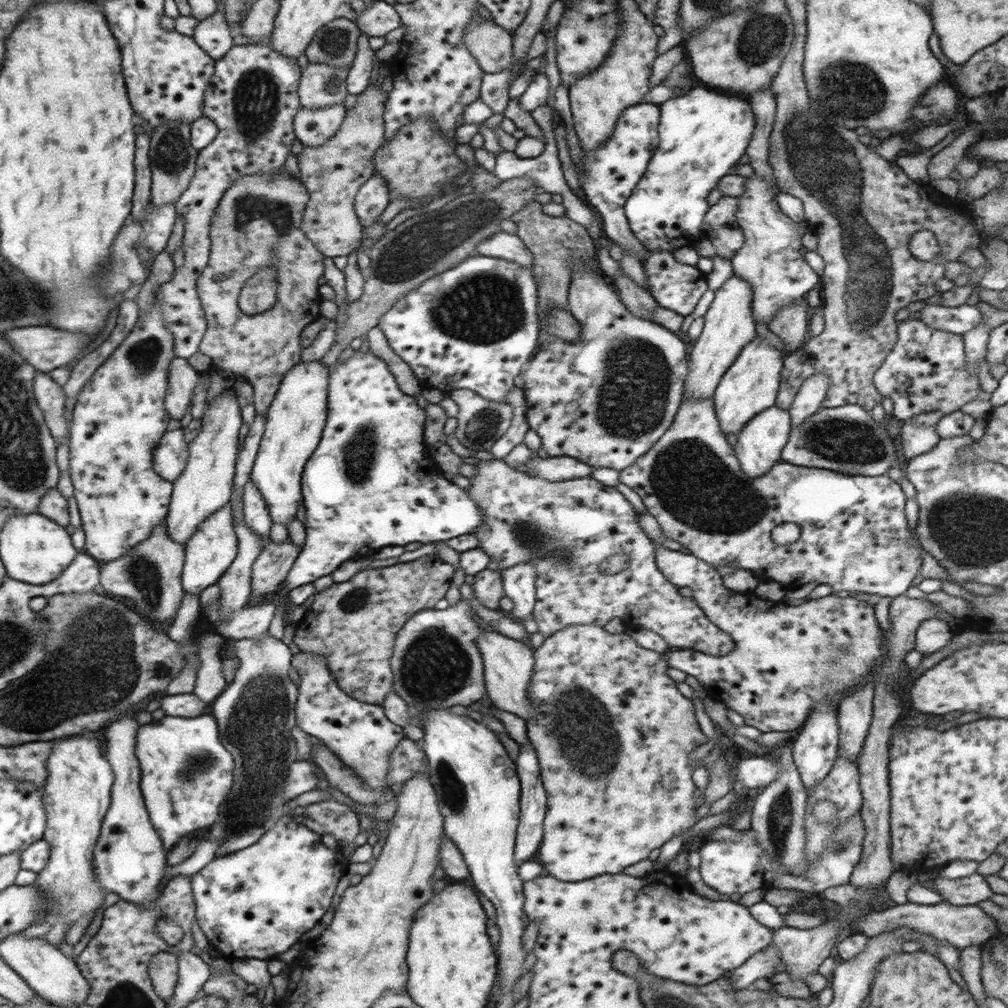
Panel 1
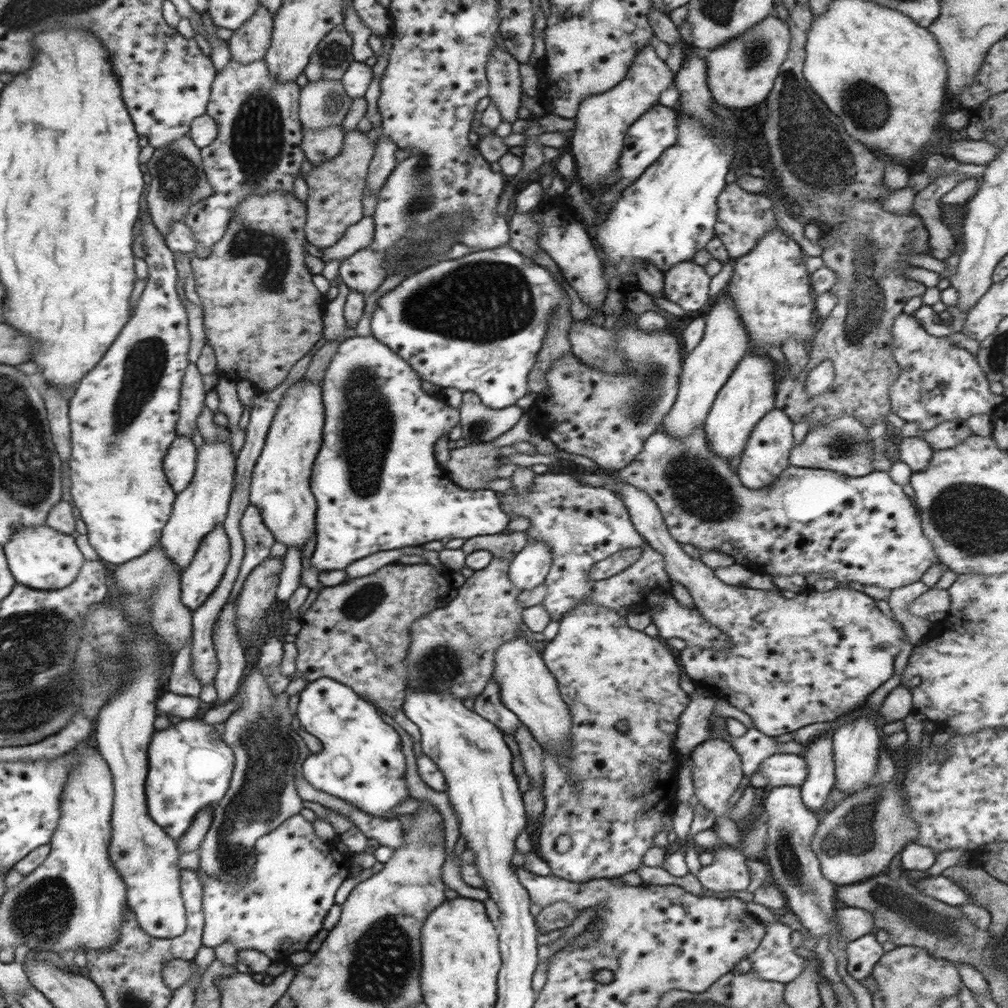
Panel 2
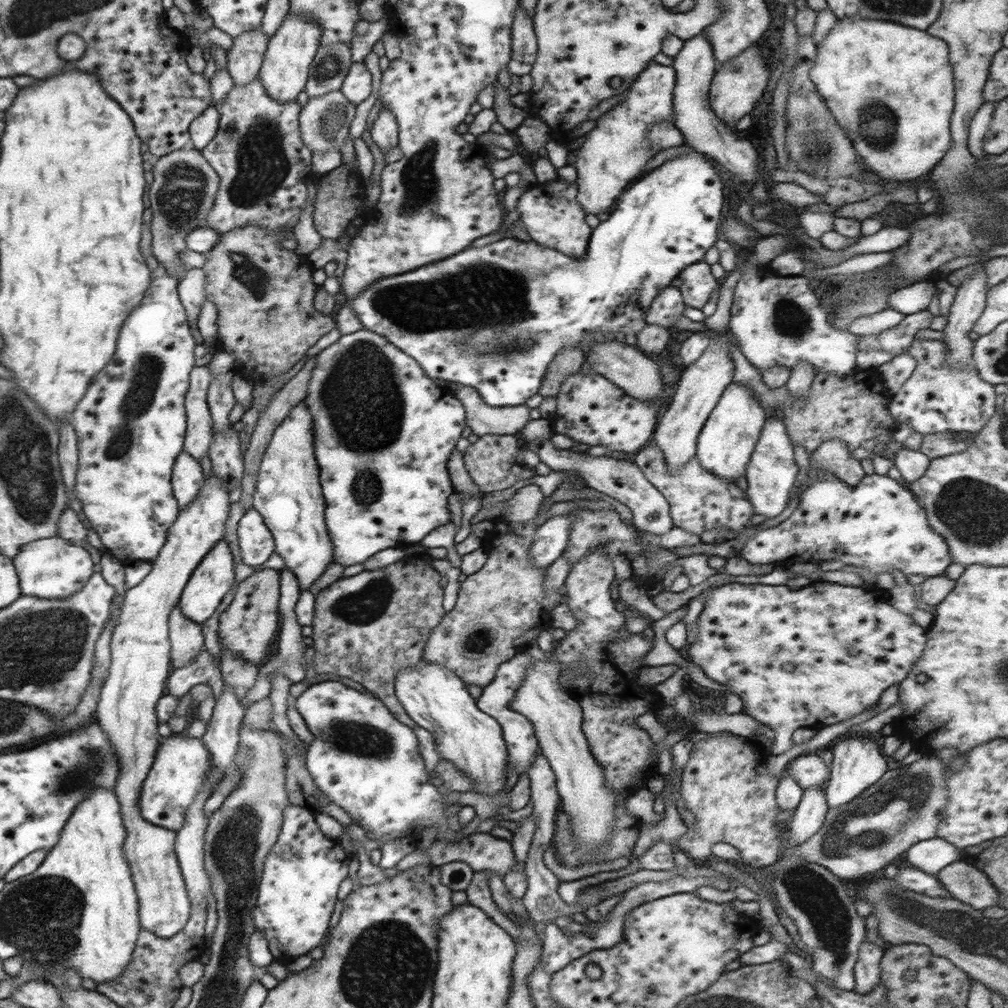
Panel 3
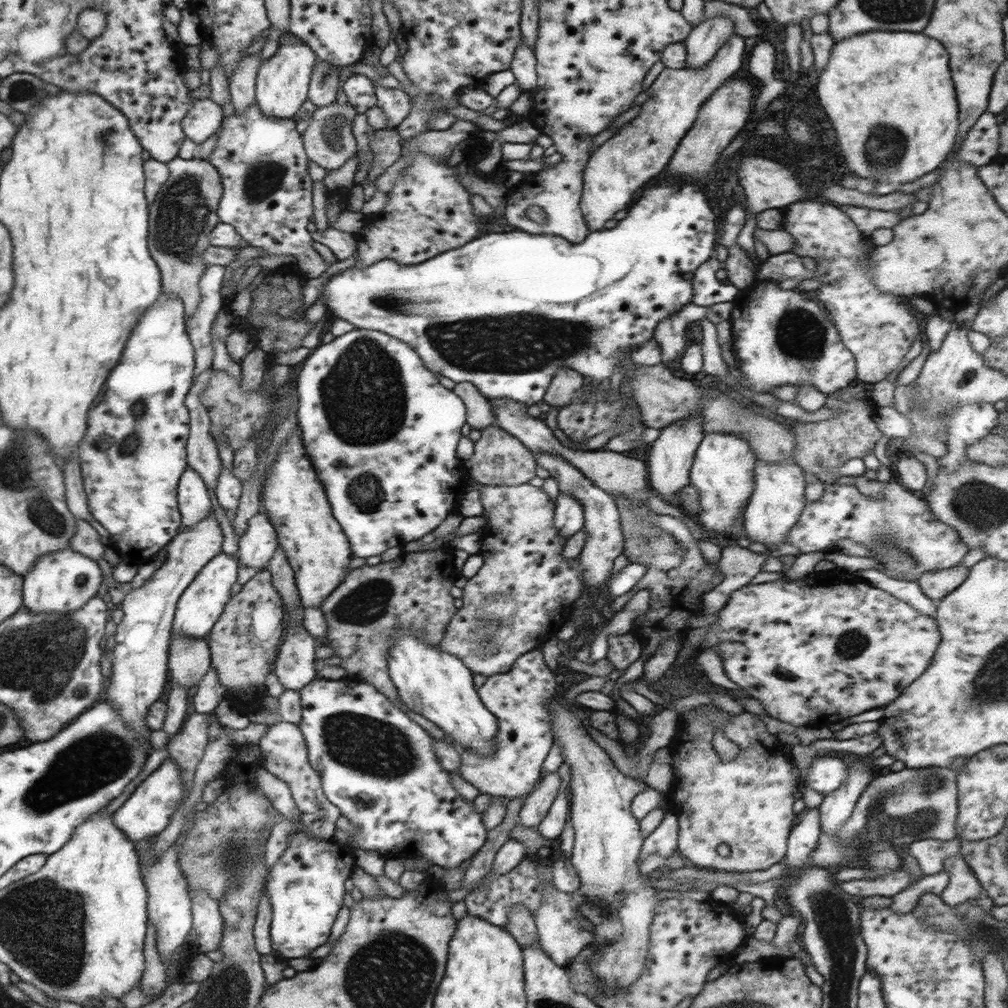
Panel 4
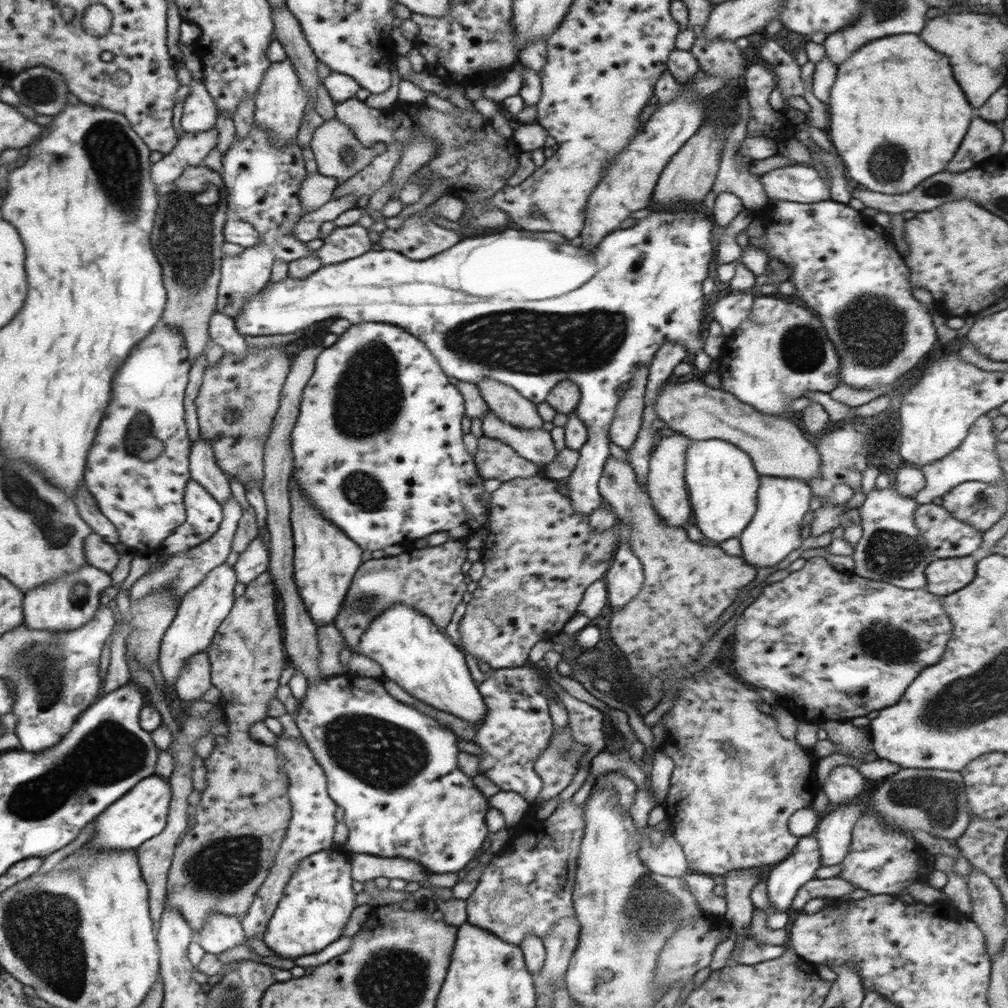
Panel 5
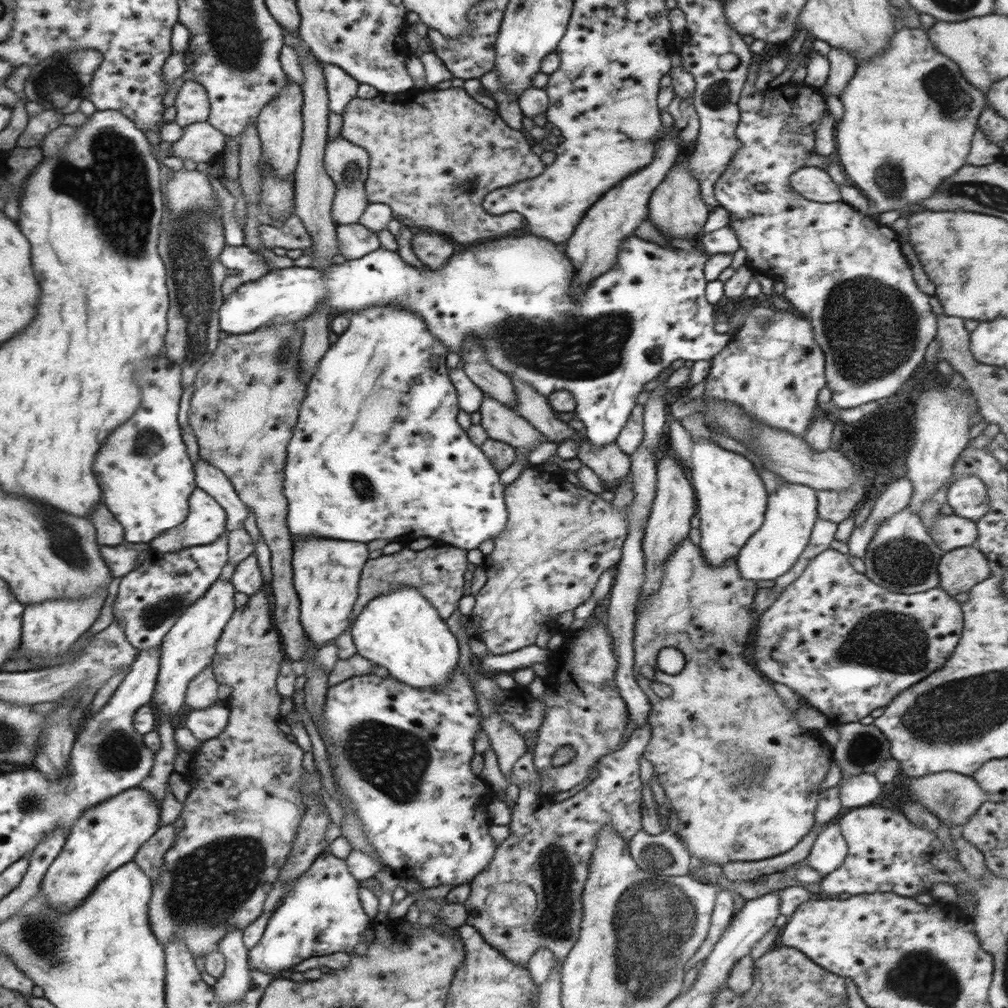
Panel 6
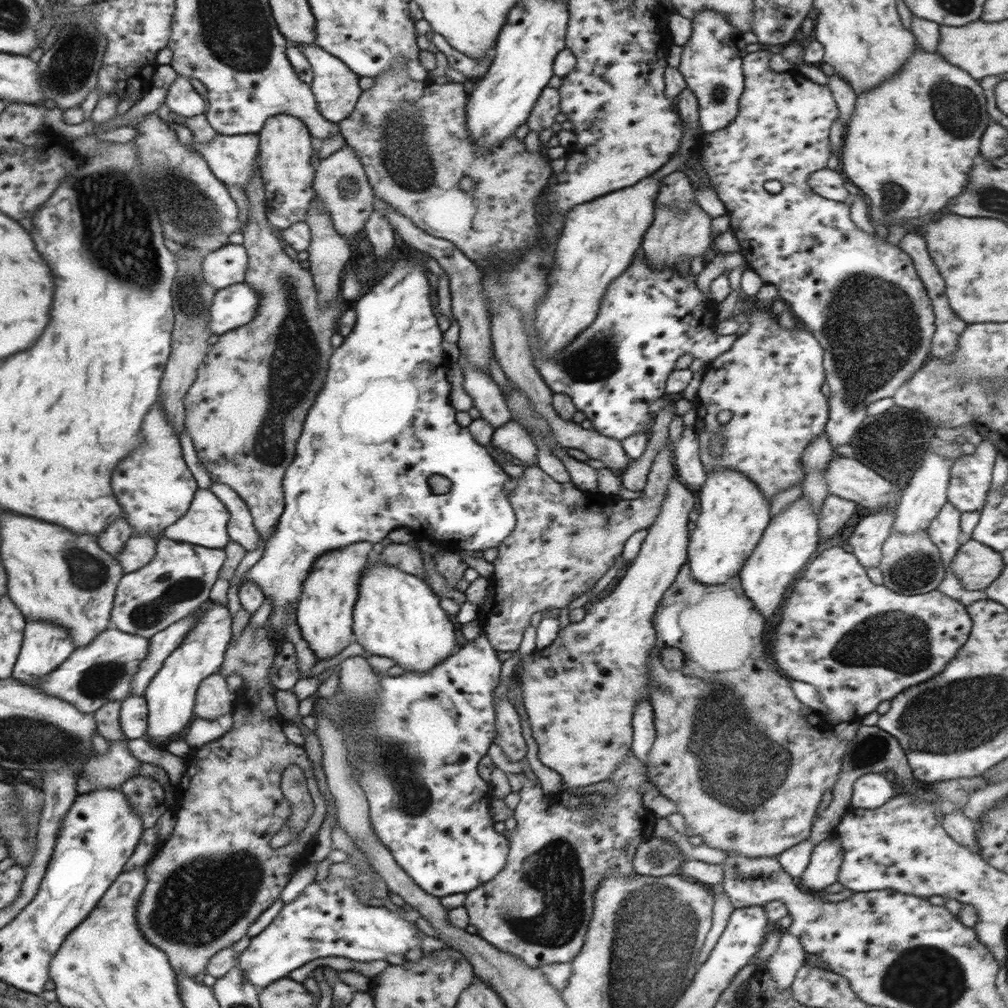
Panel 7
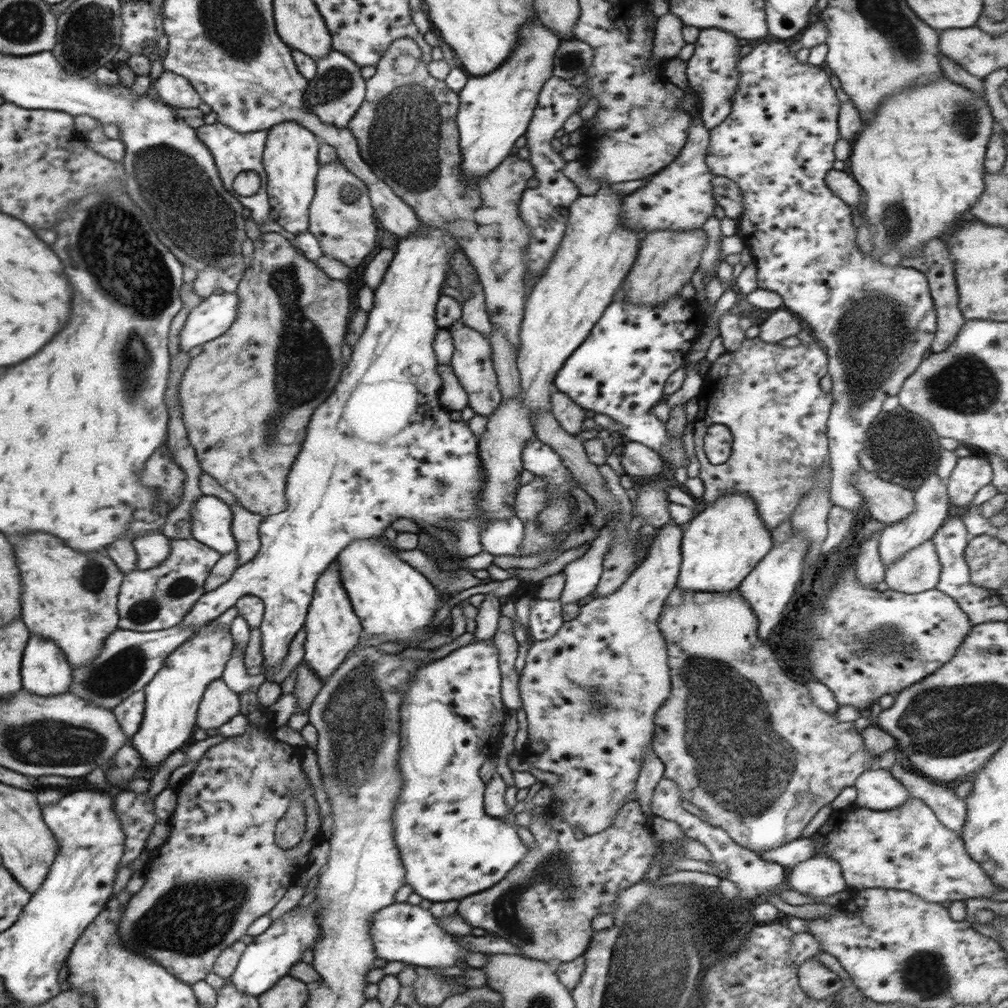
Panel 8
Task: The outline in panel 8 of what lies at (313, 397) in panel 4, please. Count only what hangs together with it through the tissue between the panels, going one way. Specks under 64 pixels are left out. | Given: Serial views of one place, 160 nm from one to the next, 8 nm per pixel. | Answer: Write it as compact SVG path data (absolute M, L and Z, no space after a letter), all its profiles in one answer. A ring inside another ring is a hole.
M423 224L421 228L412 236L399 239L396 251L393 253L393 260L388 266L388 270L382 280L382 284L373 292L374 302L368 312L368 320L364 333L360 335L359 341L351 348L352 353L349 362L345 364L340 382L336 384L332 396L324 404L320 404L313 412L309 423L307 424L307 433L301 444L300 452L297 459L293 462L288 473L285 495L287 498L287 507L279 513L272 516L266 516L259 527L259 537L261 540L260 550L256 556L246 564L240 565L232 576L222 586L216 590L205 592L195 603L190 612L179 622L179 626L203 626L211 620L224 614L231 606L235 606L239 598L244 595L257 596L262 599L265 606L263 621L259 626L262 633L261 647L264 655L263 671L270 671L273 675L276 669L283 663L287 656L288 645L292 642L296 633L304 626L306 613L310 606L316 581L322 572L327 570L327 566L348 546L353 540L364 540L365 538L383 538L383 533L391 526L397 518L410 518L415 523L423 520L428 522L428 526L438 529L446 527L446 520L465 520L479 516L482 512L477 505L481 496L481 488L485 486L483 478L483 468L478 452L479 438L470 430L466 421L452 421L450 411L446 409L439 400L440 390L442 389L442 379L438 374L436 367L439 365L433 349L434 339L439 332L436 326L435 308L441 296L442 286L450 272L450 260L454 252L460 252L461 246L457 240L443 228L436 228L431 224ZM517 517L488 521L482 528L480 542L492 555L517 555L524 538L524 523Z

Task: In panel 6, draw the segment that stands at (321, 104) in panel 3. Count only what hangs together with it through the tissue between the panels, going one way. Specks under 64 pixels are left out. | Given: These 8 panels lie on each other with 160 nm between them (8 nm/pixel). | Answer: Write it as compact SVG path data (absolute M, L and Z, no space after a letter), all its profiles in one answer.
M336 137L327 141L323 165L328 176L335 182L335 195L331 206L332 216L337 225L359 222L360 215L368 206L365 180L369 170L370 157L368 151L345 138Z

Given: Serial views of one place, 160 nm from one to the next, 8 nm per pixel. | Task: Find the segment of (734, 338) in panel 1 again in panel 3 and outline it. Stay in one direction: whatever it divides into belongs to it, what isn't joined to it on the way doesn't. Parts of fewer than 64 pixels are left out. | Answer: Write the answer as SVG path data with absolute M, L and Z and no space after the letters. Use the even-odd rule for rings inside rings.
M709 332L709 336L709 343L704 352L682 371L652 436L651 442L663 452L671 471L678 471L695 456L698 435L704 423L720 401L726 387L733 382L735 364L730 352L731 335ZM729 339L730 341L727 341Z

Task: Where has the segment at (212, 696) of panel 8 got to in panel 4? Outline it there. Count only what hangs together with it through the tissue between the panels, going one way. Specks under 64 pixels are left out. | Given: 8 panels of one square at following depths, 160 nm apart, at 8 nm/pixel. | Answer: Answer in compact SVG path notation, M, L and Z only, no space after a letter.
M176 635L171 639L169 645L169 682L171 684L178 683L187 690L197 685L200 679L209 671L211 664L211 650L209 644L204 639L190 639L188 637L179 637Z

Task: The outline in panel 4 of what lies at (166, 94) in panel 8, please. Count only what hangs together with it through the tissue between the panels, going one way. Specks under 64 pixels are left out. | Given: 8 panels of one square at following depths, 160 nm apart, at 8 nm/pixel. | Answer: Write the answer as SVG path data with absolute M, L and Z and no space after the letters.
M209 98L195 99L181 123L186 138L202 144L218 131L223 119L222 107L216 102Z

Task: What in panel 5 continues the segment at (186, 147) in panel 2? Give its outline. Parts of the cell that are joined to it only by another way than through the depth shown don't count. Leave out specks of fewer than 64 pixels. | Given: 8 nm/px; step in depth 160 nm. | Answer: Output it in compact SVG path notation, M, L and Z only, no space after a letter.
M205 165L185 166L180 176L173 182L174 190L168 195L160 195L155 214L152 234L152 251L160 262L164 274L164 289L167 301L162 322L181 332L185 346L189 350L189 361L193 360L212 343L209 336L209 324L217 313L217 290L221 278L220 266L224 255L220 248L225 242L224 225L229 215L227 210L227 187L220 172L213 171Z

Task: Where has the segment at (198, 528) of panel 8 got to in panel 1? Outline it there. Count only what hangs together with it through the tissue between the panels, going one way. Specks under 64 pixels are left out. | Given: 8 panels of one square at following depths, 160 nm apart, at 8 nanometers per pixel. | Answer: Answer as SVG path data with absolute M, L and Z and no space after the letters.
M176 428L164 433L152 457L152 468L158 476L171 483L184 470L188 460L188 447L184 431Z

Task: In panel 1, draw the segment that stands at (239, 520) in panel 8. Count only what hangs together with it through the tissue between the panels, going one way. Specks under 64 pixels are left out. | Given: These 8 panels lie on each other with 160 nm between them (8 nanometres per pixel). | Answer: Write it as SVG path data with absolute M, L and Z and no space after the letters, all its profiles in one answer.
M176 357L171 360L164 408L175 421L180 421L186 414L187 408L191 407L198 377L199 373L188 363L187 359Z

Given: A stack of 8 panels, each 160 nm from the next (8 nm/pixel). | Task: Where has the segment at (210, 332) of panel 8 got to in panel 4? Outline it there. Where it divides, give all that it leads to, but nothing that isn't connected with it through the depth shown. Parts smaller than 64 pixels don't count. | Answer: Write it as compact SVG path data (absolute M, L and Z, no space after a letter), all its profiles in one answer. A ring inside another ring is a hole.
M662 180L656 186L652 186L639 194L639 197L627 208L627 216L618 222L614 228L598 231L590 231L589 235L580 244L572 244L562 240L555 234L542 234L534 236L528 232L516 230L506 234L488 234L482 238L472 240L470 244L464 244L462 248L456 248L452 252L444 252L440 256L434 256L432 260L426 260L421 264L402 265L386 258L370 266L352 266L347 270L332 276L324 285L319 298L323 298L328 312L337 319L350 322L355 329L374 330L387 333L398 340L410 344L416 354L420 356L428 370L442 374L456 383L471 383L484 395L486 399L514 400L522 405L536 405L543 401L550 386L550 381L560 368L573 368L583 377L592 378L592 386L606 384L612 374L618 372L618 364L627 364L628 356L632 354L644 342L655 337L656 326L662 320L668 320L675 312L682 310L685 304L692 303L694 296L693 280L686 280L684 275L698 270L704 262L714 258L714 246L716 244L716 214L712 211L704 184L692 181ZM567 492L560 493L555 502L554 521L560 537L570 539L584 526L583 506L579 503L579 500L576 500L574 496L570 496Z

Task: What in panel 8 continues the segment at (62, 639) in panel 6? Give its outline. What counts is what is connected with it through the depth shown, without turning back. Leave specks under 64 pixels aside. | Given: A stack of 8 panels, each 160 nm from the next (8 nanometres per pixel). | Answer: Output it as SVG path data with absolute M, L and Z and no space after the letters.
M38 635L29 636L21 660L24 689L41 697L66 693L73 679L72 669L56 643Z

